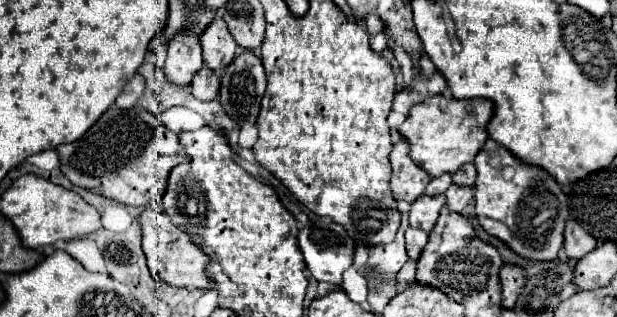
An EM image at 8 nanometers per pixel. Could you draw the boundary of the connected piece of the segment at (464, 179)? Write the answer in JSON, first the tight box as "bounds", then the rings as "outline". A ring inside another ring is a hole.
{"bounds":[452,164,476,186],"outline":[[[464,164],[456,174],[452,174],[452,180],[454,180],[454,184],[460,184],[460,186],[474,186],[474,182],[476,182],[474,164]]]}

